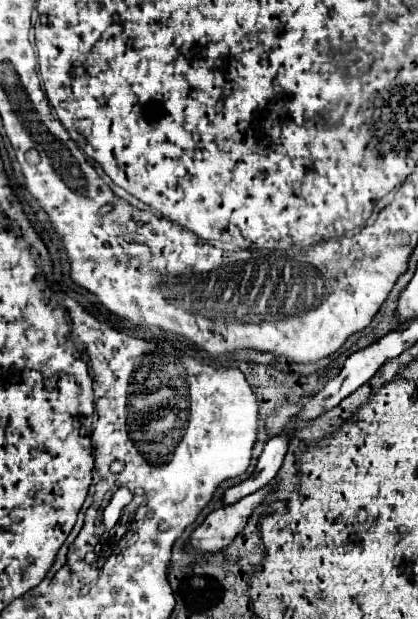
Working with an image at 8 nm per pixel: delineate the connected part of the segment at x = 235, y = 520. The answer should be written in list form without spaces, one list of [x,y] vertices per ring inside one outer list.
[[[275,482],[253,492],[251,496],[241,498],[235,504],[213,510],[203,520],[203,524],[191,534],[189,544],[199,552],[223,550],[245,528],[251,512],[273,492],[275,492]]]

